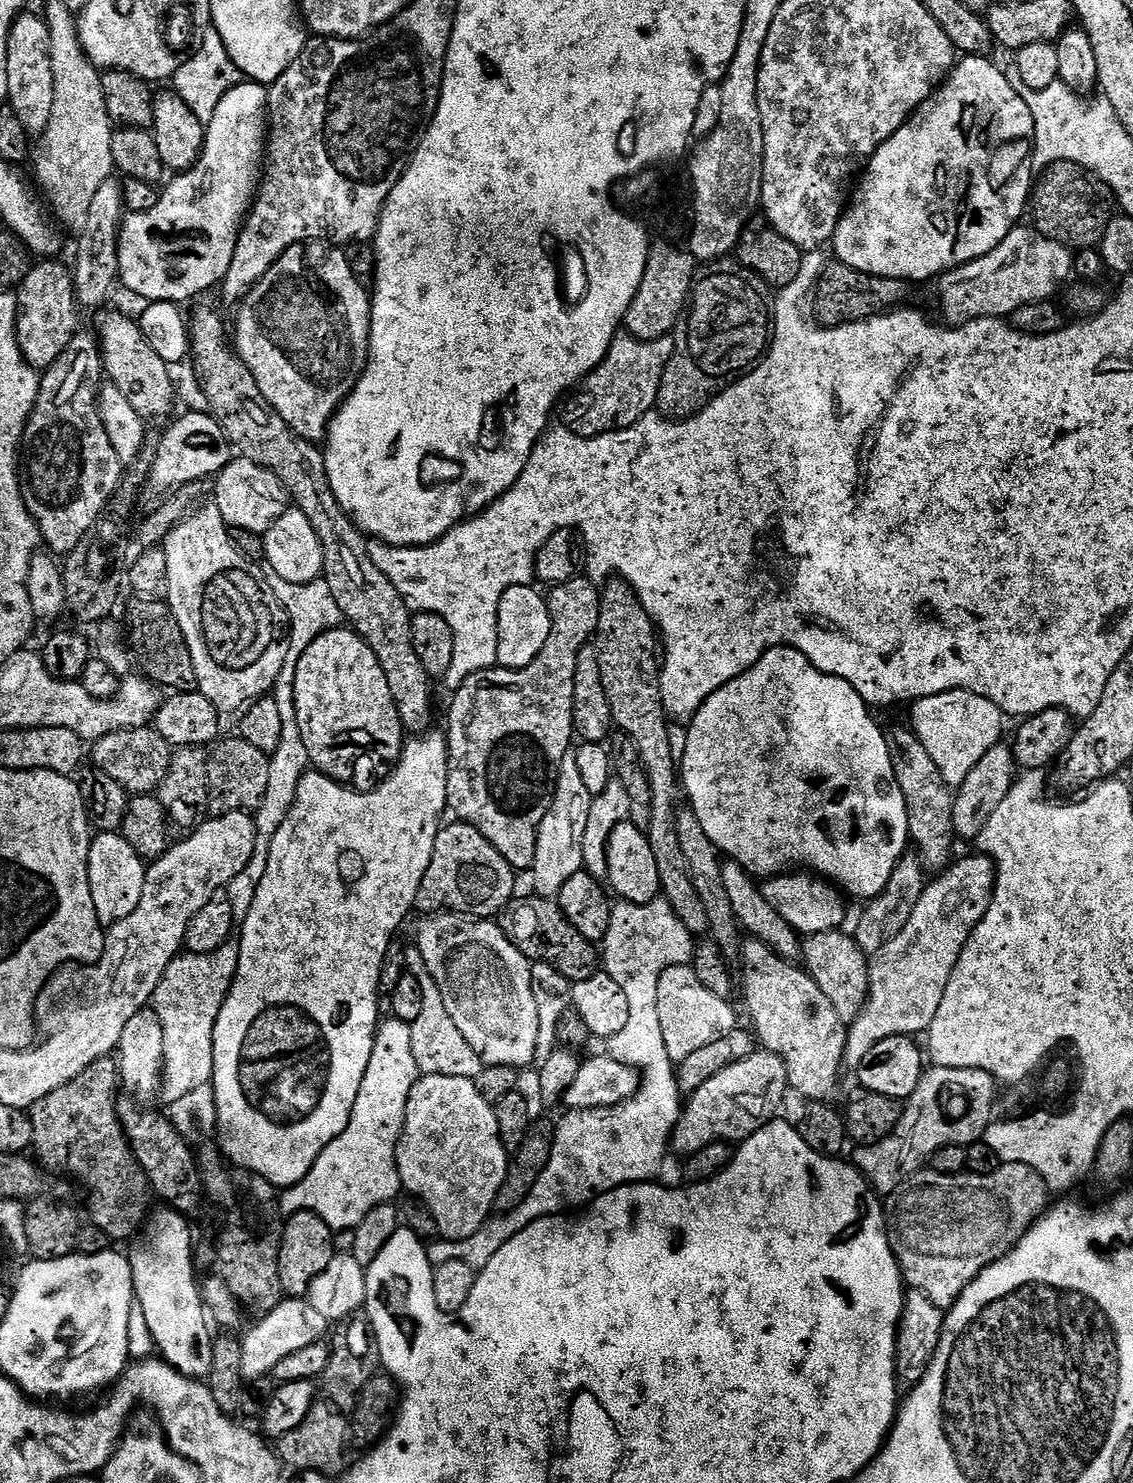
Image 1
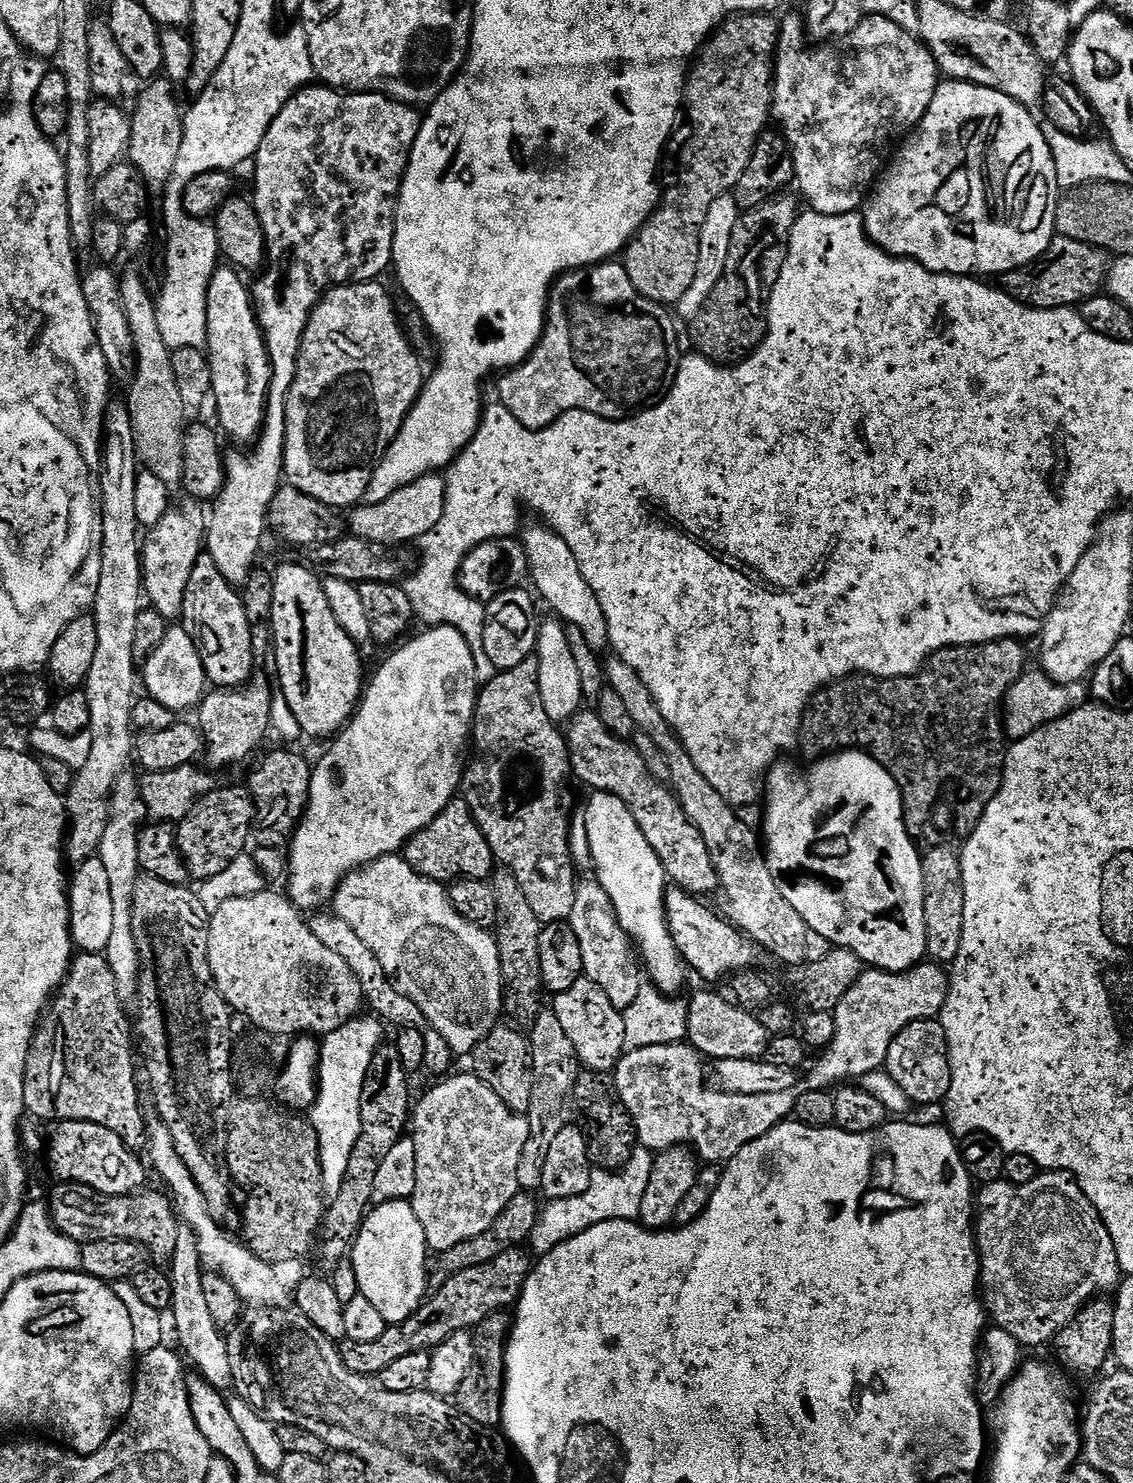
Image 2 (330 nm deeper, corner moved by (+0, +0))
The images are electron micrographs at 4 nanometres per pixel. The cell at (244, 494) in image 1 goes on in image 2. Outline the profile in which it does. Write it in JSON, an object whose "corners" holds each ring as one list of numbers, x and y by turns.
{"corners":[[433,474,410,482,410,486,402,486,402,490,390,494,386,502,361,503,351,509,349,516,352,517,349,518,348,524,352,527,349,528,351,535,362,540,369,540,371,544,397,546,396,544,408,544,411,540,419,541,430,530,434,530,443,509,444,476]]}

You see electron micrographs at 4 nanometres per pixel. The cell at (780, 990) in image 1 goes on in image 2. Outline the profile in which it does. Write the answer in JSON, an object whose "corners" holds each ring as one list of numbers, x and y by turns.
{"corners":[[581,710,567,721,566,747,568,749,568,762,571,775,577,776,582,783,592,792,605,792,614,798,618,798,628,807,628,812,638,822,638,830,642,832,642,838,650,842,650,850,662,862,664,875,673,885,693,893,701,894,708,888,708,883,714,880,714,865,710,859,708,848,704,844,704,839,698,834,696,827,686,818,676,797,665,785,659,784,651,777,644,767,644,760,639,756,634,747,627,739,614,736,602,726,595,711]]}

